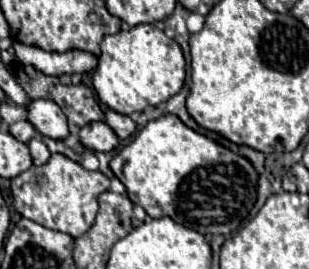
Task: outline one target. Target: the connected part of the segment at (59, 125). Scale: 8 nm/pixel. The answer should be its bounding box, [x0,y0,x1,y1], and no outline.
[27,99,69,141]

